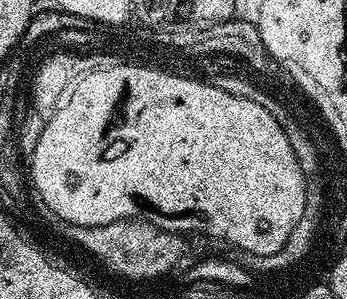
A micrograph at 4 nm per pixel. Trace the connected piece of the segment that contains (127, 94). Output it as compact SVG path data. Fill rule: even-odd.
M124 62L119 65L107 66L106 68L96 68L86 74L84 78L78 80L73 85L73 97L68 102L63 102L57 107L56 112L48 117L43 126L43 134L39 134L39 142L35 142L35 152L32 159L28 161L29 175L33 177L33 185L37 191L37 195L42 198L43 202L54 211L54 214L62 219L63 222L73 223L75 226L107 226L111 222L119 222L120 220L146 220L148 224L159 226L168 232L184 232L186 234L196 234L198 236L212 236L214 240L223 240L231 248L239 250L247 250L251 254L275 254L288 240L288 235L295 229L297 216L301 215L301 191L305 189L303 170L300 169L299 161L295 156L295 150L287 140L287 134L283 132L283 126L279 126L279 122L275 122L275 118L267 110L263 110L263 106L259 106L259 102L247 102L247 98L235 98L235 94L229 94L228 90L222 86L218 86L212 82L200 84L196 79L191 82L186 80L172 80L172 78L162 78L159 72L148 72L147 66L135 65L132 62Z

